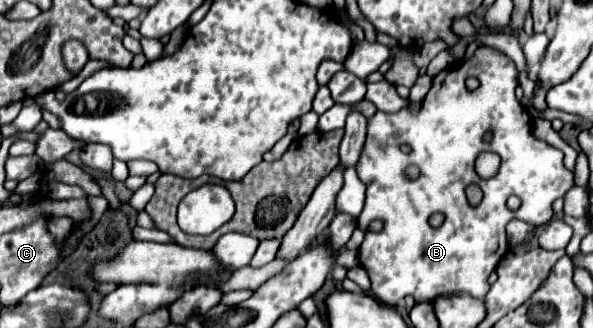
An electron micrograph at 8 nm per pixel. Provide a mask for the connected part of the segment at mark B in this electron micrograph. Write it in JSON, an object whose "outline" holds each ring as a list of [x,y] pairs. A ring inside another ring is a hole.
{"outline":[[[479,46],[475,56],[459,66],[441,70],[432,79],[431,90],[423,98],[421,112],[413,114],[407,108],[395,114],[377,112],[369,118],[367,142],[363,154],[357,162],[357,174],[367,186],[367,200],[357,226],[365,228],[365,240],[359,248],[359,262],[369,272],[371,290],[383,302],[397,306],[407,294],[419,300],[433,300],[435,296],[447,294],[469,294],[473,298],[483,298],[489,292],[487,278],[497,268],[503,254],[509,250],[505,226],[509,220],[519,218],[533,226],[545,226],[553,218],[553,202],[575,186],[573,174],[563,166],[563,152],[551,144],[533,136],[531,116],[525,106],[517,104],[515,98],[517,72],[515,64],[495,48]],[[475,76],[479,80],[477,90],[467,90],[465,80]],[[485,134],[491,134],[491,140],[485,142]],[[401,144],[411,148],[409,154],[401,152]],[[481,152],[497,152],[501,156],[501,168],[497,176],[483,180],[475,174],[475,158]],[[407,166],[419,166],[421,174],[417,180],[405,178]],[[479,184],[483,190],[483,200],[477,206],[469,206],[465,198],[465,186]],[[517,196],[521,206],[517,212],[507,208],[507,198]],[[435,212],[445,216],[439,228],[431,228],[427,218]],[[373,220],[383,222],[381,232],[371,232],[369,224]]]}

